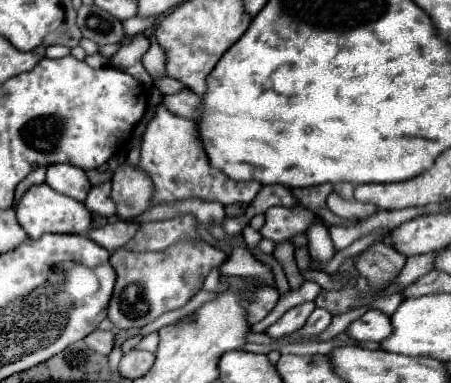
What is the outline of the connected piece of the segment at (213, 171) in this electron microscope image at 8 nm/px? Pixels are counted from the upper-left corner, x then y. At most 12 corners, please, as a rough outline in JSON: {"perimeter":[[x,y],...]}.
{"perimeter":[[156,107],[138,165],[154,205],[250,203],[258,181],[212,167],[196,121]]}

